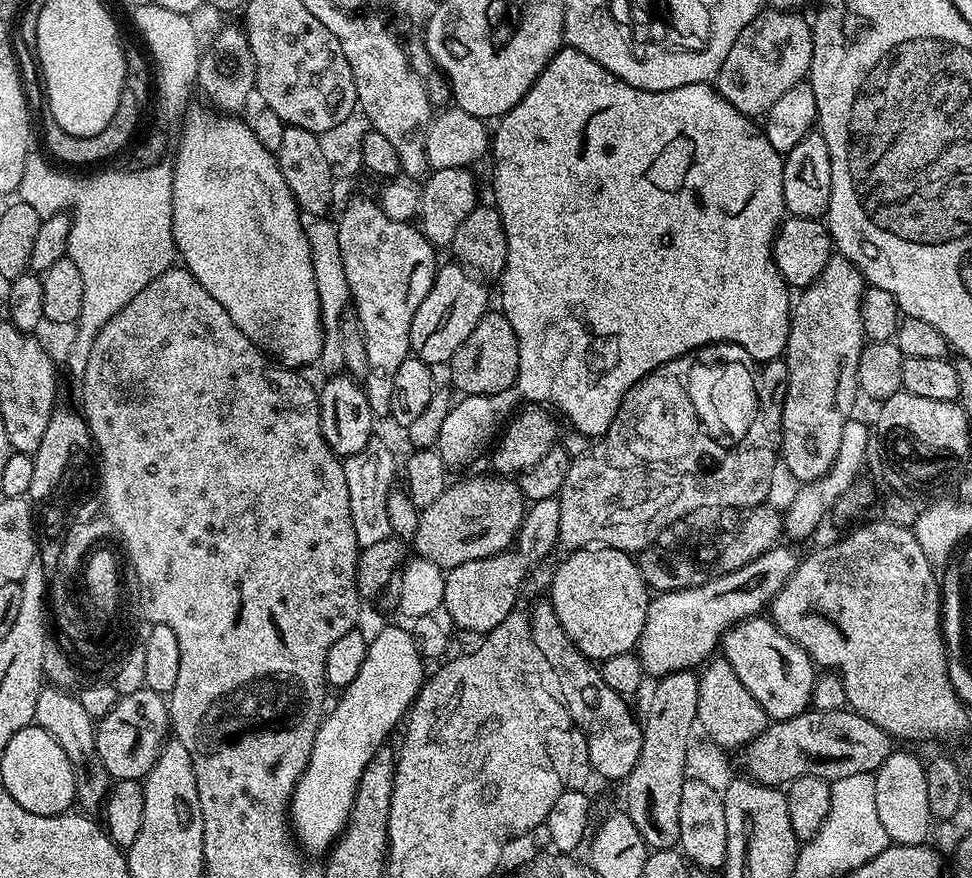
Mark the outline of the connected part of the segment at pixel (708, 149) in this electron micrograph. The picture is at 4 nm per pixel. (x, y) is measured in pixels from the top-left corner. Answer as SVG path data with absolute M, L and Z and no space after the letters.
M564 46L554 54L554 58L542 70L542 74L538 74L532 89L505 116L499 117L497 124L500 125L494 128L494 135L490 140L490 175L492 174L492 188L496 191L494 206L500 211L500 217L504 223L506 242L508 243L506 266L498 280L498 283L500 283L501 304L499 304L499 307L510 322L510 326L514 326L514 334L518 338L520 365L518 366L515 387L517 389L520 388L521 394L528 399L525 401L535 402L540 406L551 406L557 413L560 411L572 423L569 425L575 431L591 438L603 438L608 432L610 422L614 422L614 414L618 414L618 406L622 406L622 398L626 398L626 394L643 376L650 374L654 369L666 362L676 360L680 356L687 356L693 350L725 342L736 344L742 350L746 350L746 354L750 354L750 358L757 362L779 360L783 357L784 347L788 345L788 331L790 330L788 317L792 314L794 300L790 295L788 283L784 281L782 274L778 274L778 266L772 257L772 243L776 240L776 231L780 228L780 221L785 219L786 216L784 195L782 194L784 156L778 150L774 150L774 146L770 146L763 127L753 117L734 110L734 106L730 106L730 102L726 102L726 98L722 98L722 94L717 92L711 83L678 86L674 90L666 90L665 92L647 92L622 82L622 78L610 74L610 70L606 70L601 64L594 62L589 56L579 52L577 48Z

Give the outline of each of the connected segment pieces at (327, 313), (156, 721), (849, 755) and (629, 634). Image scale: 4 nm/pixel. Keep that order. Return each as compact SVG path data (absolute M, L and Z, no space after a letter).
M330 218L313 219L306 227L307 241L310 242L311 261L314 262L314 278L318 287L320 317L323 322L323 348L318 361L325 375L335 375L344 367L342 345L339 339L343 315L351 303L349 282L342 265L341 250L338 247L337 223Z
M142 687L120 700L96 724L96 756L113 781L143 781L160 757L165 740L170 736L168 701L161 693Z
M842 707L829 712L809 710L789 720L777 720L769 723L764 732L758 734L758 738L754 738L744 745L739 756L741 755L740 760L744 763L745 770L748 771L745 773L751 779L760 784L769 784L772 788L783 789L785 786L793 784L798 778L807 776L831 782L850 778L850 774L866 774L867 772L875 774L893 751L893 737L889 736L886 730L882 730L882 726L874 726L874 722L862 718L862 714Z
M579 548L577 552L569 552L565 560L556 568L552 576L552 594L550 601L553 612L558 616L563 630L577 644L578 650L595 662L606 658L614 658L614 654L626 654L639 645L642 630L646 626L646 614L650 589L642 578L639 566L629 553L617 548Z

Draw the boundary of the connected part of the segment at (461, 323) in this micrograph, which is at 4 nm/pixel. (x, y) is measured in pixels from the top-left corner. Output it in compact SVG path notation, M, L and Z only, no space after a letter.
M455 262L441 263L436 269L430 294L422 298L422 306L418 306L418 314L414 314L414 322L410 326L411 355L433 366L447 365L458 346L470 338L470 330L474 330L484 313L489 311L488 292L484 284L483 279Z

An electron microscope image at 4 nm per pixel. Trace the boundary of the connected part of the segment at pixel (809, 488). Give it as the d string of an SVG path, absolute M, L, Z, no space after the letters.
M853 418L846 422L842 428L842 439L832 468L823 476L822 480L812 480L810 483L800 484L786 510L784 508L782 516L783 533L786 538L788 536L794 540L804 540L817 530L824 518L824 514L829 515L837 499L857 483L866 456L870 454L871 444L871 429L869 432L867 426L859 418Z

